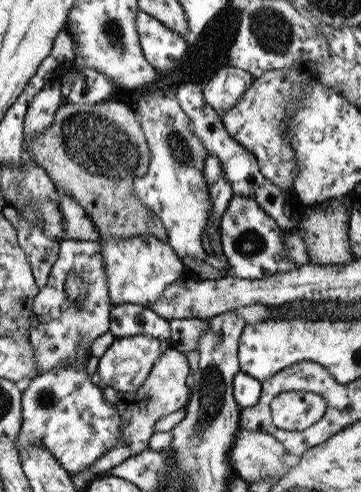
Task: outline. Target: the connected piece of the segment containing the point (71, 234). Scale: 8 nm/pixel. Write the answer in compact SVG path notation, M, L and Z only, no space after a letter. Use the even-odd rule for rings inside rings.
M58 190L60 194L60 211L64 220L63 239L76 241L100 240L98 228L88 212L76 203L64 190Z

